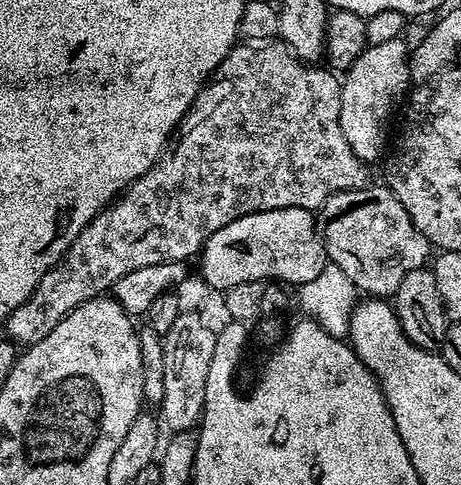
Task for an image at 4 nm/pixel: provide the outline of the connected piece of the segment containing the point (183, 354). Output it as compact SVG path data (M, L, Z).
M189 309L182 310L181 315L175 317L175 325L171 325L171 329L167 329L163 336L163 397L159 404L159 419L166 428L170 427L170 432L190 431L200 424L207 372L211 369L216 340L217 331L209 328Z

